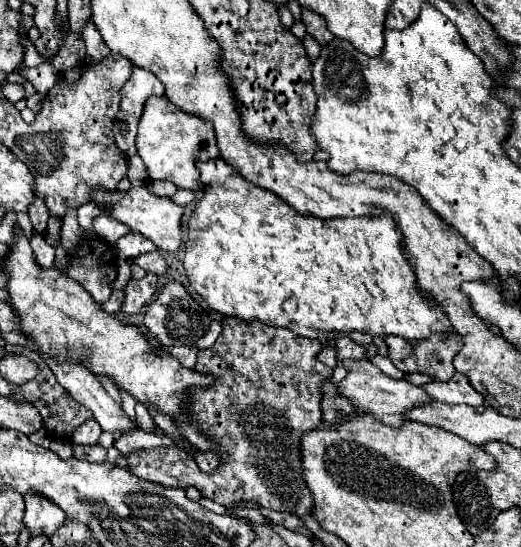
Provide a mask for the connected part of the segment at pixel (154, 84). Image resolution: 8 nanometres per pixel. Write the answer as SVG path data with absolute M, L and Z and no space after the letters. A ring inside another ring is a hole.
M133 66L131 80L121 88L121 104L115 116L113 138L115 146L123 150L127 156L137 154L135 138L137 138L137 124L143 114L143 106L151 96L163 96L163 84L147 70Z

